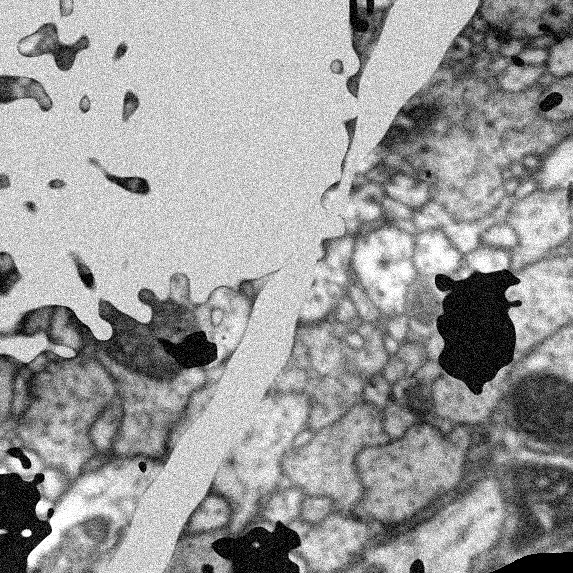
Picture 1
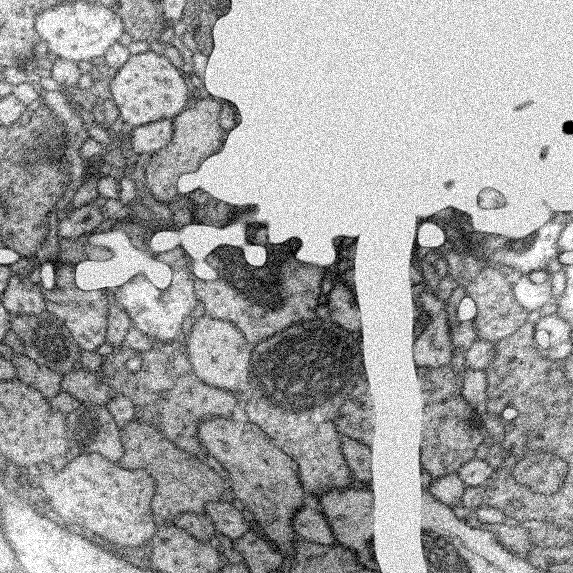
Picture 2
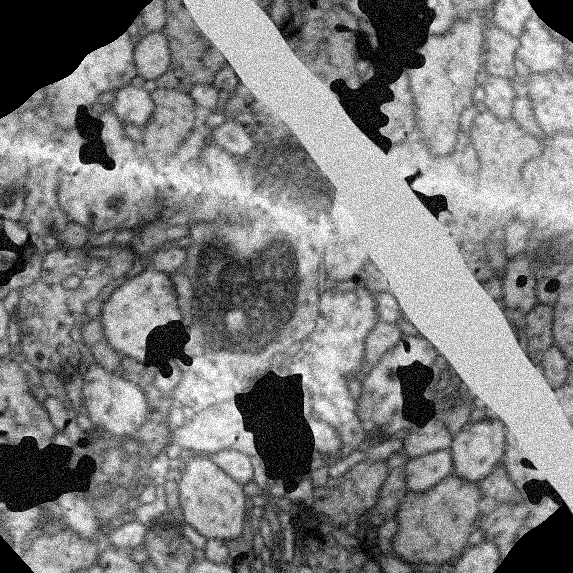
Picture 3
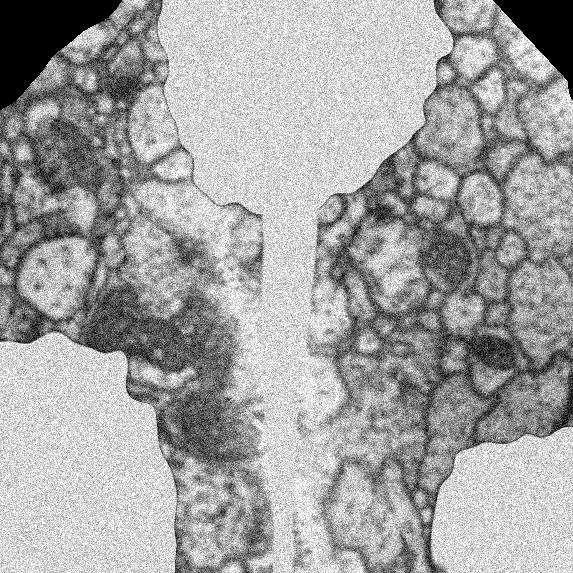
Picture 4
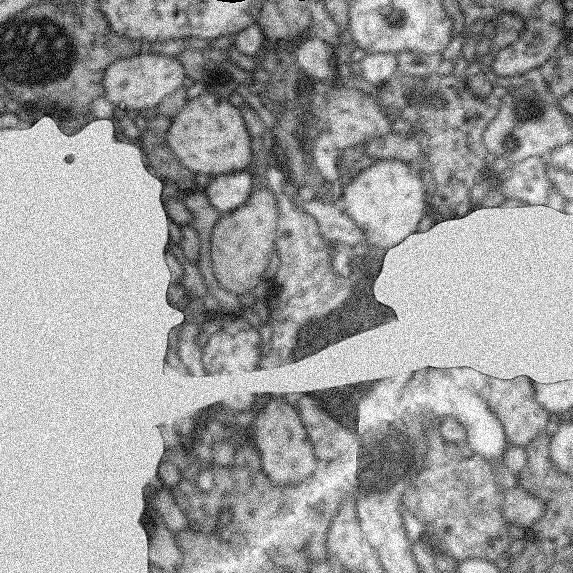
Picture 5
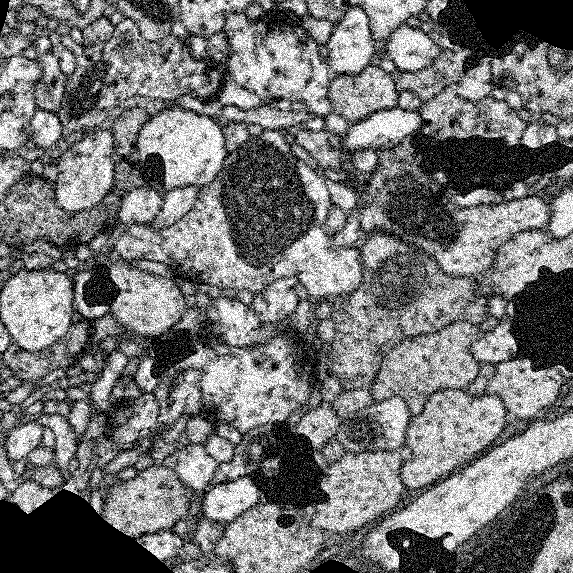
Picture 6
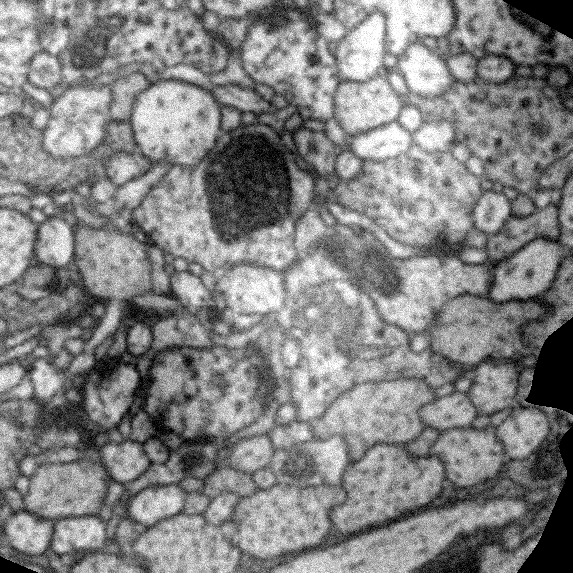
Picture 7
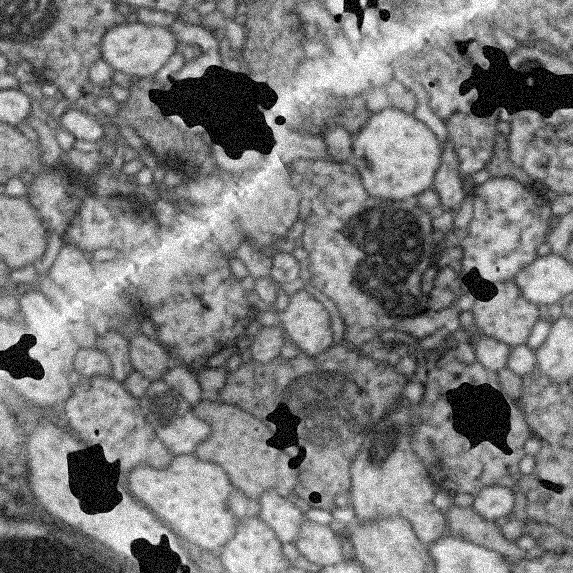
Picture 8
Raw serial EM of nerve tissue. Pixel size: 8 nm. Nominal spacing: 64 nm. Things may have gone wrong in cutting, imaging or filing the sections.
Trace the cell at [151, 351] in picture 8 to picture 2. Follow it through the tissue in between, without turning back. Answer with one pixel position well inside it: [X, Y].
[87, 387]

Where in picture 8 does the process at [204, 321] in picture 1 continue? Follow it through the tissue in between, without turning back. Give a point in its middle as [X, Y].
[304, 320]

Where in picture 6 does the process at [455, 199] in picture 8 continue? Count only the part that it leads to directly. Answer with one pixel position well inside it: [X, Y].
[271, 119]

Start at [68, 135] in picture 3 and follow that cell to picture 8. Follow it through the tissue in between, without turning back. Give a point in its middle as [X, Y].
[510, 220]

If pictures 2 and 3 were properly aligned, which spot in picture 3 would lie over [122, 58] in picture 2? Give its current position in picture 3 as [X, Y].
[214, 542]

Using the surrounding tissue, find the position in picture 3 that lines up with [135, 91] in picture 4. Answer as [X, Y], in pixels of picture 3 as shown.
[186, 529]

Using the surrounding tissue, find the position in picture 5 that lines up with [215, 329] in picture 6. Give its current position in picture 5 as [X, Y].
[227, 332]

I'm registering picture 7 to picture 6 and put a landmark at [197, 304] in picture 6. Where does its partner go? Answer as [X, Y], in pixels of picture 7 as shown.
[157, 274]

